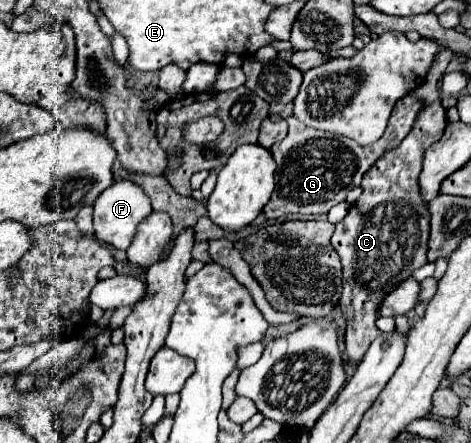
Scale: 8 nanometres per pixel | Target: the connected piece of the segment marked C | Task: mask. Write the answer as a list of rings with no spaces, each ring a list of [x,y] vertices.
[[[443,48],[429,70],[425,82],[415,90],[423,98],[425,106],[415,120],[413,130],[407,138],[381,156],[363,176],[363,194],[349,208],[349,214],[335,226],[331,244],[341,258],[343,266],[343,292],[339,306],[347,316],[345,350],[351,362],[359,362],[367,352],[369,344],[381,334],[375,326],[379,302],[395,288],[401,280],[409,278],[413,270],[427,264],[427,238],[429,238],[429,216],[427,204],[419,196],[419,172],[423,154],[429,144],[435,144],[445,130],[447,116],[441,106],[441,94],[437,82],[445,74],[451,62],[451,50]]]

